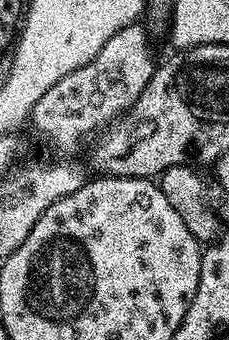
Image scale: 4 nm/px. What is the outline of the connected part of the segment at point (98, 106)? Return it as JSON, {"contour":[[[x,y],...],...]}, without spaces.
{"contour":[[[138,22],[118,30],[108,42],[104,43],[104,46],[100,47],[96,58],[92,58],[87,64],[80,66],[80,70],[72,70],[72,74],[64,74],[64,78],[60,78],[60,82],[56,82],[56,86],[52,86],[52,90],[48,90],[48,94],[44,94],[44,98],[40,98],[40,102],[36,102],[36,106],[30,111],[29,123],[34,124],[35,130],[56,151],[76,151],[90,135],[93,137],[95,134],[101,133],[109,128],[118,117],[125,116],[136,102],[136,98],[140,98],[140,94],[144,94],[144,86],[148,86],[156,67],[154,52],[150,49],[150,39],[152,39],[151,33]]]}

